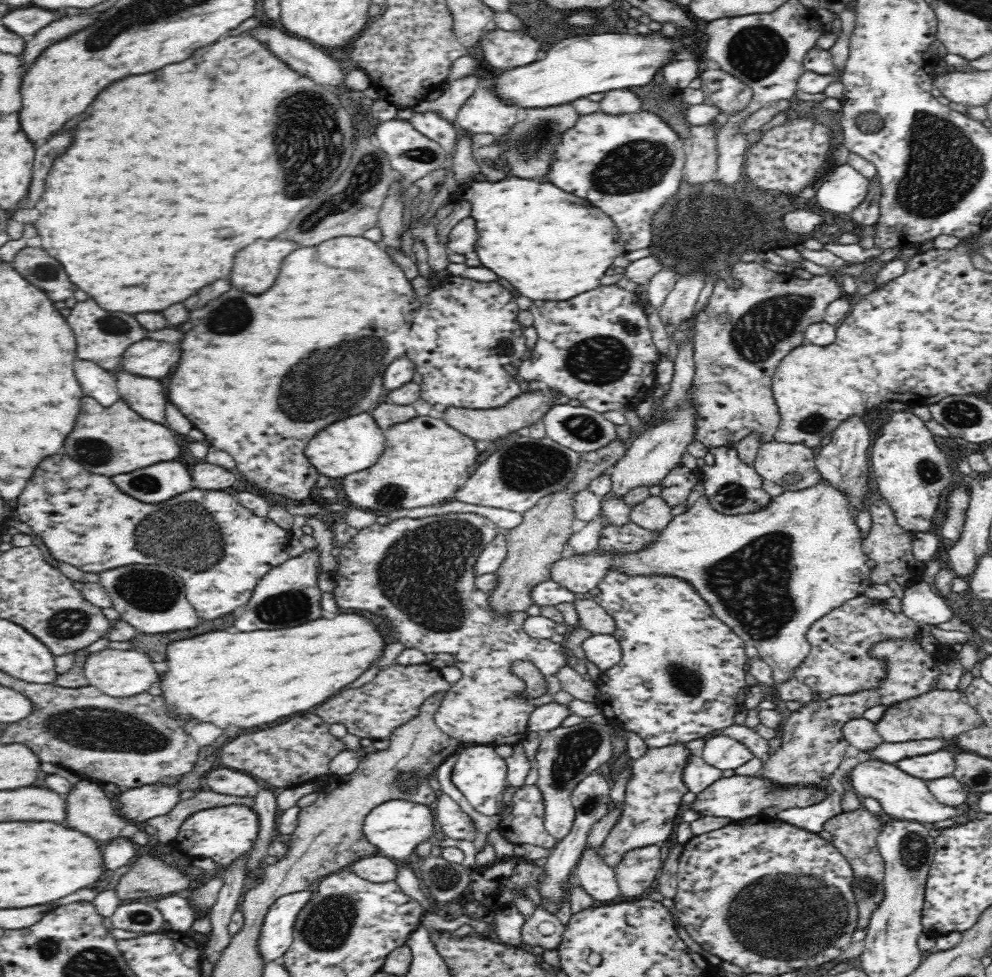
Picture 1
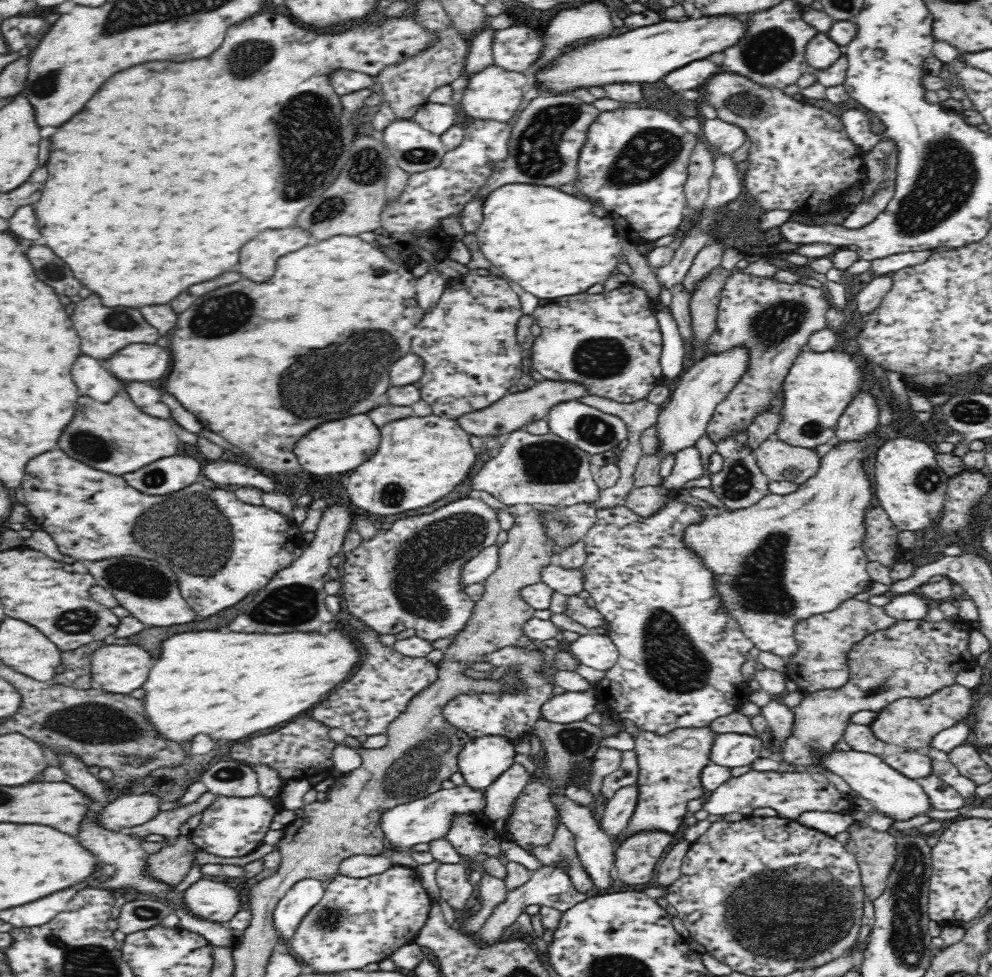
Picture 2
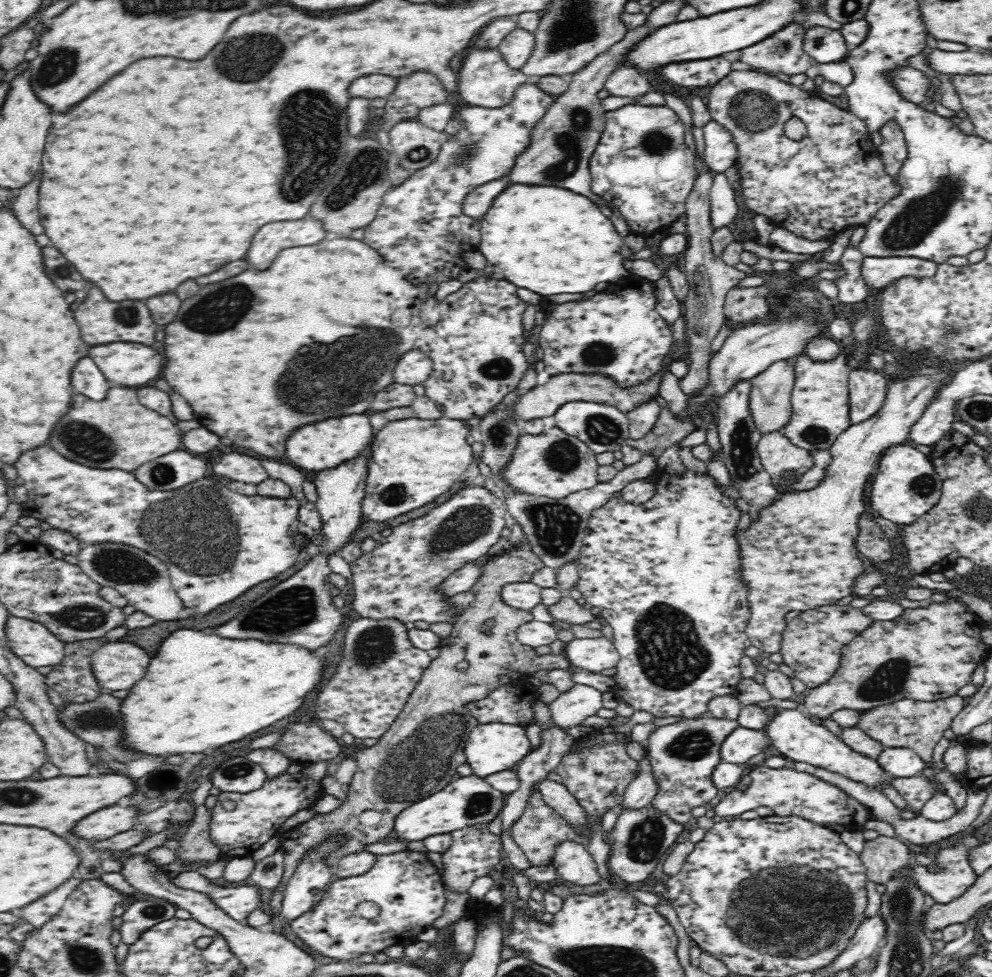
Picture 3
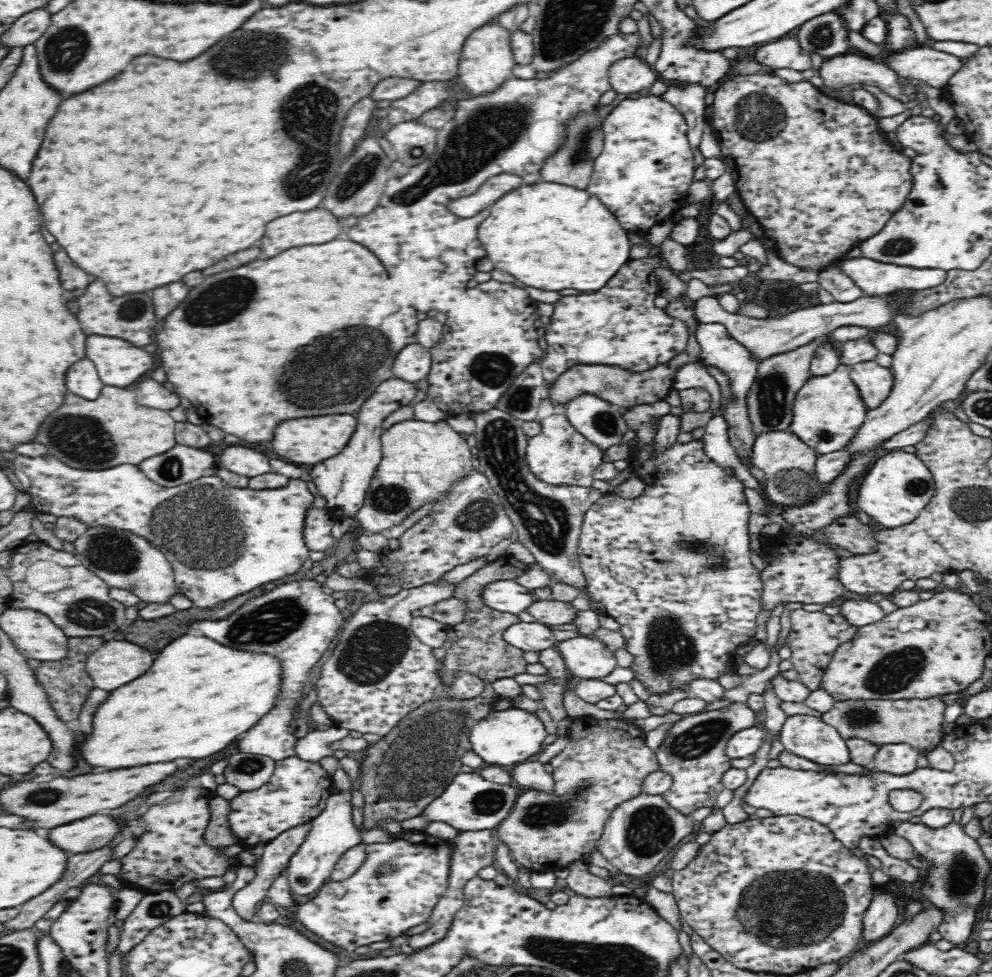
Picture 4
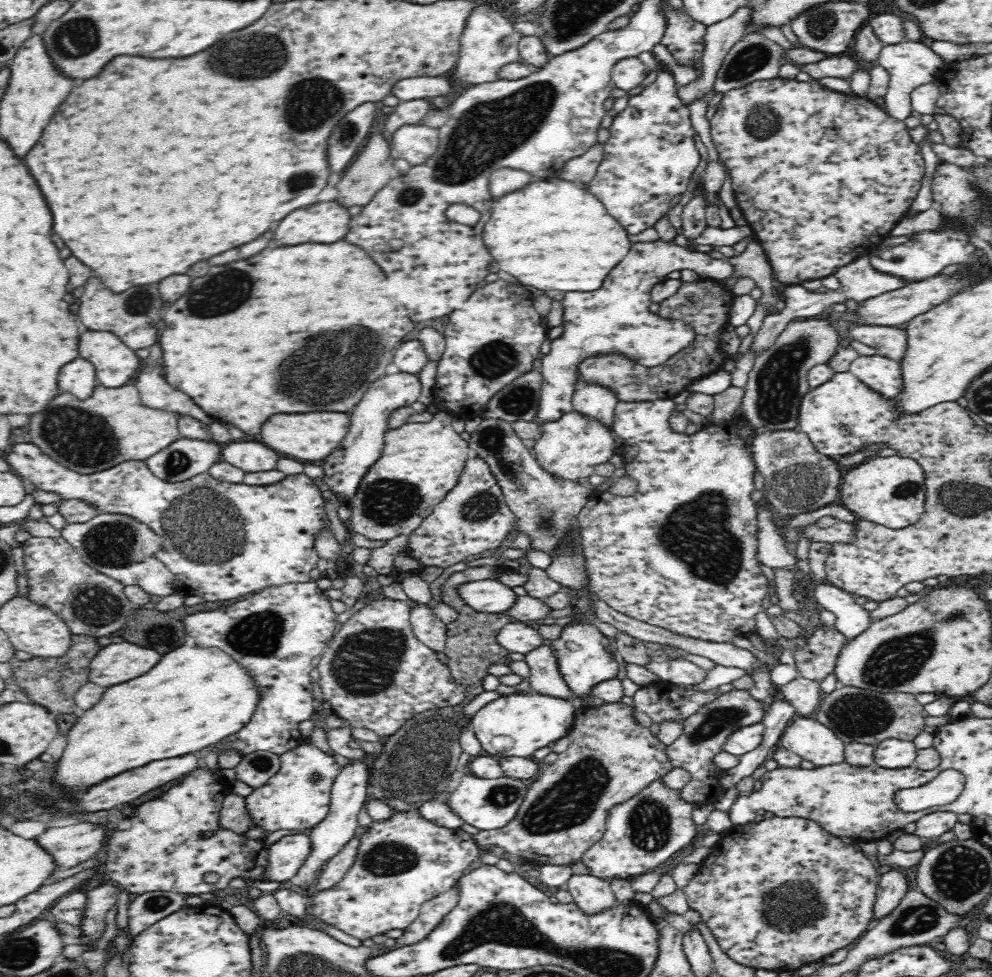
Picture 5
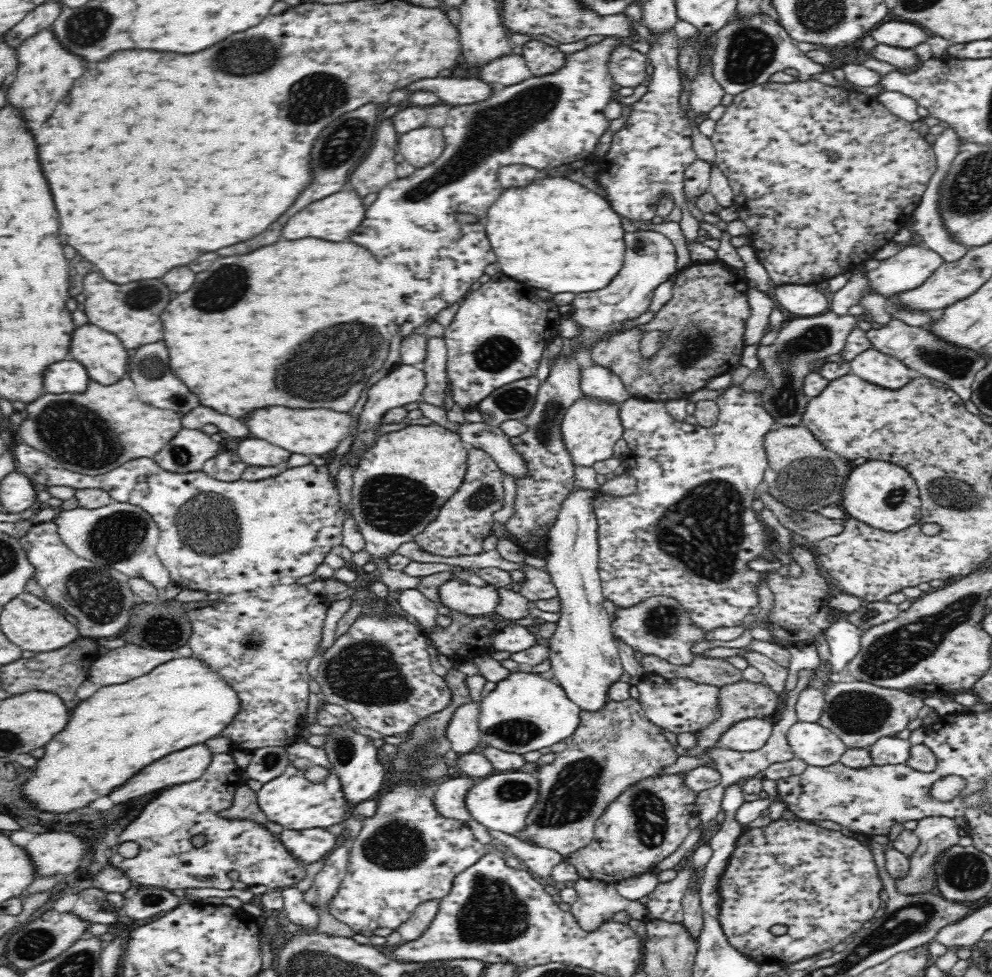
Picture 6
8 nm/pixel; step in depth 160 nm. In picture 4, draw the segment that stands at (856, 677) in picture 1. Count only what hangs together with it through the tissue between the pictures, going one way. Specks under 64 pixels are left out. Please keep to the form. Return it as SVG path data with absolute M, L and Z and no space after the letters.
M803 608L793 609L789 612L792 623L792 631L787 638L791 655L789 660L792 669L798 673L798 680L805 684L810 690L821 687L821 682L836 652L837 648L848 640L852 640L857 628L850 625L842 615L828 616L820 611L808 611Z

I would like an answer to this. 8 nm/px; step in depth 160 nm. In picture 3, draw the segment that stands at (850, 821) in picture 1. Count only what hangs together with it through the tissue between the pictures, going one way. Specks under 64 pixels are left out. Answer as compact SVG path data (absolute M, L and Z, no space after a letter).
M880 836L877 840L865 842L860 858L866 867L868 879L886 883L896 870L907 866L913 852L913 847L897 837Z

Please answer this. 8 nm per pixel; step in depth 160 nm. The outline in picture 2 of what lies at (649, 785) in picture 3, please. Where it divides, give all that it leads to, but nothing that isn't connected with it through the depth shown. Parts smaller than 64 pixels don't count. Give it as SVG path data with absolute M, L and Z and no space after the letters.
M638 784L617 790L614 796L606 801L606 808L599 825L601 829L610 837L621 836L634 814L638 799Z

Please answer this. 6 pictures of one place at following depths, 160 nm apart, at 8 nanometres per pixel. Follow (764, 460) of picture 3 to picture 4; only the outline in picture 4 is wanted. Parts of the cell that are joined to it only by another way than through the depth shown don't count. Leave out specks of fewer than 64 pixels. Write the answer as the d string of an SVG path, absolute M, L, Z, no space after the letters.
M789 430L763 432L754 438L751 458L758 469L764 471L765 480L760 483L760 489L765 498L784 508L800 507L818 500L822 496L826 483L817 480L817 452L804 444L799 436Z

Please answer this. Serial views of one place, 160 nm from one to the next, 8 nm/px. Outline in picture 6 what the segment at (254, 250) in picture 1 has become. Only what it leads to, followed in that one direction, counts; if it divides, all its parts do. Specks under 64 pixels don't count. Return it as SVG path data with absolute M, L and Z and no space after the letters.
M343 190L334 193L334 196L326 196L324 200L318 200L310 206L306 206L302 212L298 212L294 218L288 220L284 226L284 238L298 240L298 238L324 238L324 240L346 240L354 234L354 230L360 226L365 217L366 206L362 203L362 196L354 190Z

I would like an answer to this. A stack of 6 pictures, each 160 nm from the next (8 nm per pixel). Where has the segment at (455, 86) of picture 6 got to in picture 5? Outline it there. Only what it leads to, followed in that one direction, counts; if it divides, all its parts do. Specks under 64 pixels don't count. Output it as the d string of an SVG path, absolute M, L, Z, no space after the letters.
M415 76L399 80L391 94L398 96L400 101L429 99L435 96L448 96L454 92L448 76Z

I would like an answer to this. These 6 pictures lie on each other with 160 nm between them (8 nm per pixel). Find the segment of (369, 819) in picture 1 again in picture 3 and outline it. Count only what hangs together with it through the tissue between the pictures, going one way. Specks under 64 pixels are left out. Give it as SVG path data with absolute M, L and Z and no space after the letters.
M474 774L464 776L399 812L395 818L393 835L409 841L424 841L430 836L445 834L444 832L451 833L467 826L488 824L499 816L505 800L505 793L494 789L485 779Z

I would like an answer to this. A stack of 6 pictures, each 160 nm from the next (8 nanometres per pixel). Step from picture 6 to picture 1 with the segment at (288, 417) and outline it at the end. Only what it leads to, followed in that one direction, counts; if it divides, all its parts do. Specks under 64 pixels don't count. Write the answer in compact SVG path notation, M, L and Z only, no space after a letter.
M364 412L364 414L350 416L342 422L334 422L322 432L318 432L318 436L314 436L314 440L306 444L304 455L308 457L308 461L316 468L320 476L344 478L353 472L374 466L382 450L384 450L384 434L374 422L374 418Z

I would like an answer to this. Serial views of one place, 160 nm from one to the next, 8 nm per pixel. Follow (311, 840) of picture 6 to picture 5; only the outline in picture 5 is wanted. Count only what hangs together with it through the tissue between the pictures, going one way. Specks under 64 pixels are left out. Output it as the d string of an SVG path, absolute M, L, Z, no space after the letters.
M304 834L282 836L270 845L267 868L269 880L283 884L290 880L306 862L307 856L312 854L312 846L310 836Z

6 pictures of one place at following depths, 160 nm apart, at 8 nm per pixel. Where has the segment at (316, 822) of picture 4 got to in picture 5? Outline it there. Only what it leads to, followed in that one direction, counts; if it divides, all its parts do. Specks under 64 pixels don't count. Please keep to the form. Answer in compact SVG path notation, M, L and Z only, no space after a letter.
M367 758L349 759L349 763L342 767L338 777L334 780L331 789L330 810L326 818L318 823L310 832L310 841L312 841L312 854L307 856L306 862L300 867L300 870L282 886L293 887L294 889L306 890L308 884L312 884L322 870L325 864L338 855L345 845L348 845L354 836L358 834L357 816L366 804L368 798L368 786L370 784L370 766Z

